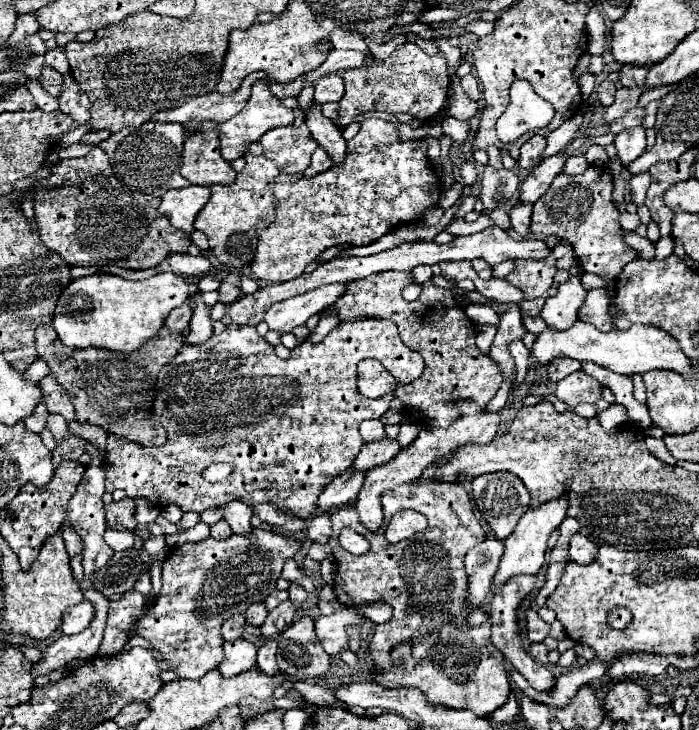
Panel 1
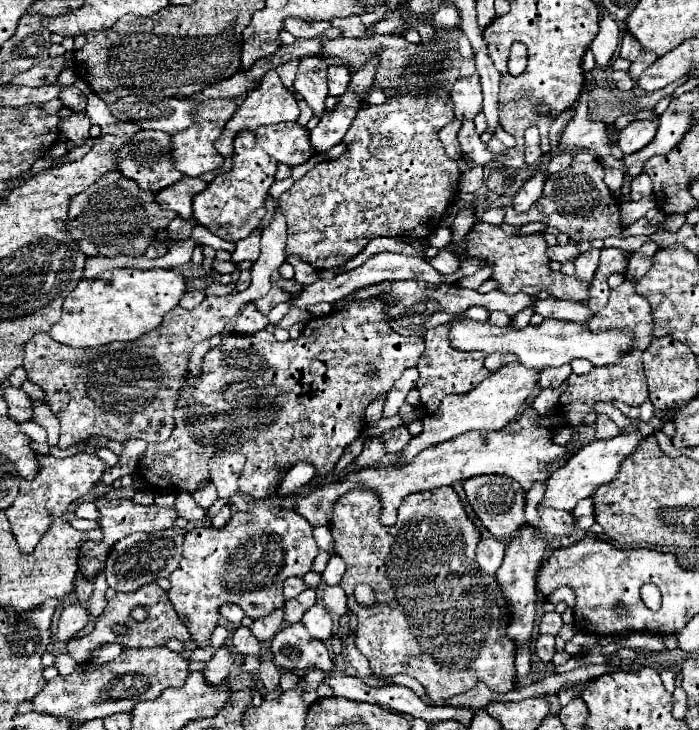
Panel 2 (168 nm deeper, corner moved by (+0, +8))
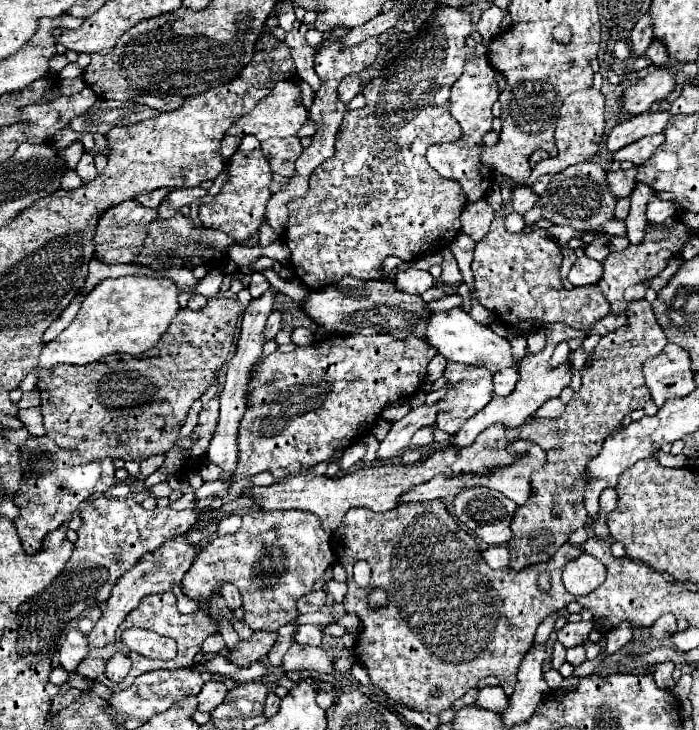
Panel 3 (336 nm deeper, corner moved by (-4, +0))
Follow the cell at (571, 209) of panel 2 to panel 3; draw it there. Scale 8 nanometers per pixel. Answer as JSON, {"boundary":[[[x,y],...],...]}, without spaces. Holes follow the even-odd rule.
{"boundary":[[[578,163],[556,175],[552,175],[548,189],[540,195],[540,201],[524,215],[526,223],[536,223],[540,219],[550,219],[556,225],[570,225],[580,231],[590,231],[610,219],[614,219],[616,201],[608,195],[608,187],[604,183],[606,171],[598,163]]]}

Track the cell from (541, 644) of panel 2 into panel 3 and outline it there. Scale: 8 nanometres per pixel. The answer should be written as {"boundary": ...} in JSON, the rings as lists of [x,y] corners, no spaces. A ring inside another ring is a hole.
{"boundary":[[[556,641],[554,649],[552,649],[552,667],[560,669],[564,661],[566,661],[566,647],[560,641]]]}

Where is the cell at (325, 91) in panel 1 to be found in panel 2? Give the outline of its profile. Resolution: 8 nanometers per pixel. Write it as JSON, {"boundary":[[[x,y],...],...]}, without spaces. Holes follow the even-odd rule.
{"boundary":[[[330,65],[328,67],[328,89],[330,95],[344,95],[344,89],[348,89],[348,69],[344,65]]]}

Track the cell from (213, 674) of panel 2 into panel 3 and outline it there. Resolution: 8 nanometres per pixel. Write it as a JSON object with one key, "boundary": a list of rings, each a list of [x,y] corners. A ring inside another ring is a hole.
{"boundary":[[[212,681],[212,683],[204,683],[200,695],[196,697],[198,699],[198,711],[202,713],[210,713],[216,705],[220,705],[226,697],[226,685],[224,683],[218,683],[218,681]]]}

